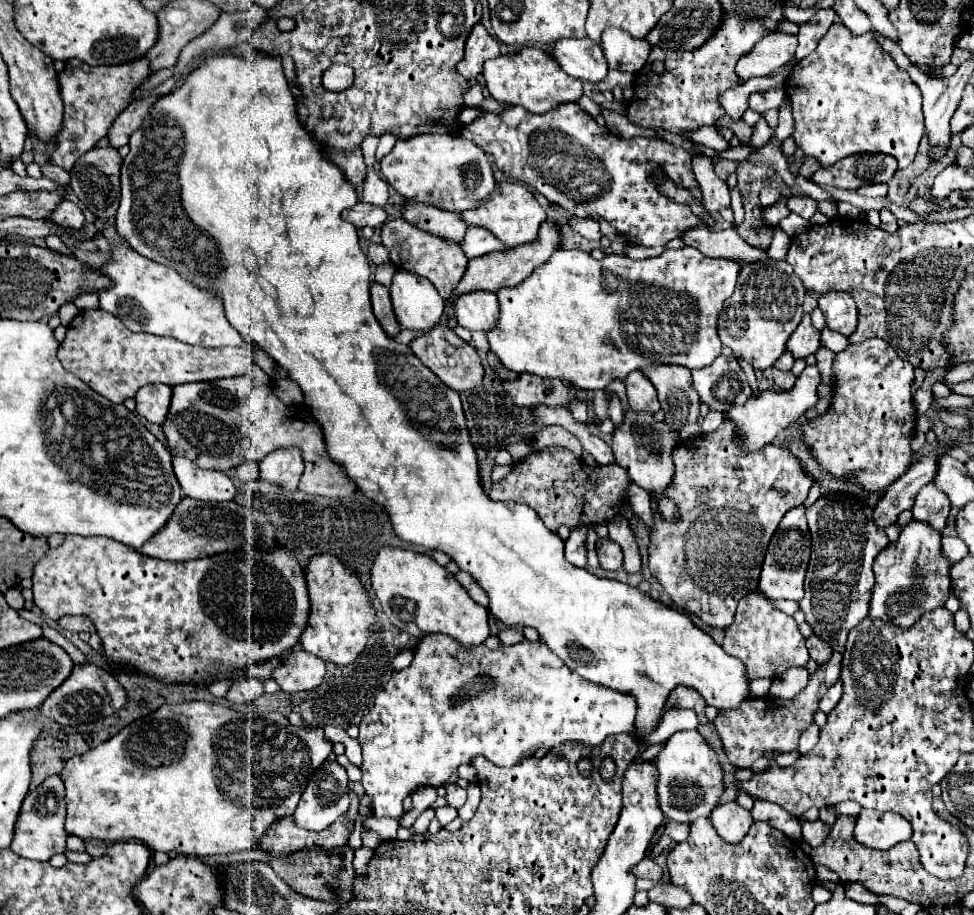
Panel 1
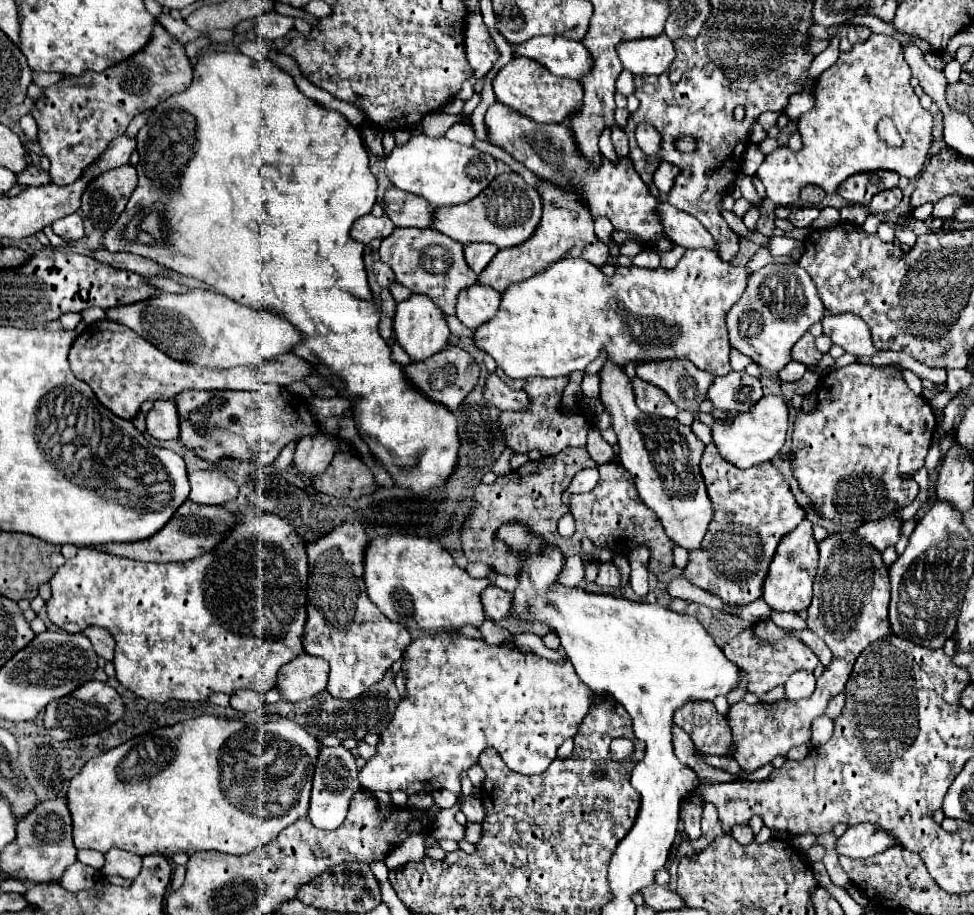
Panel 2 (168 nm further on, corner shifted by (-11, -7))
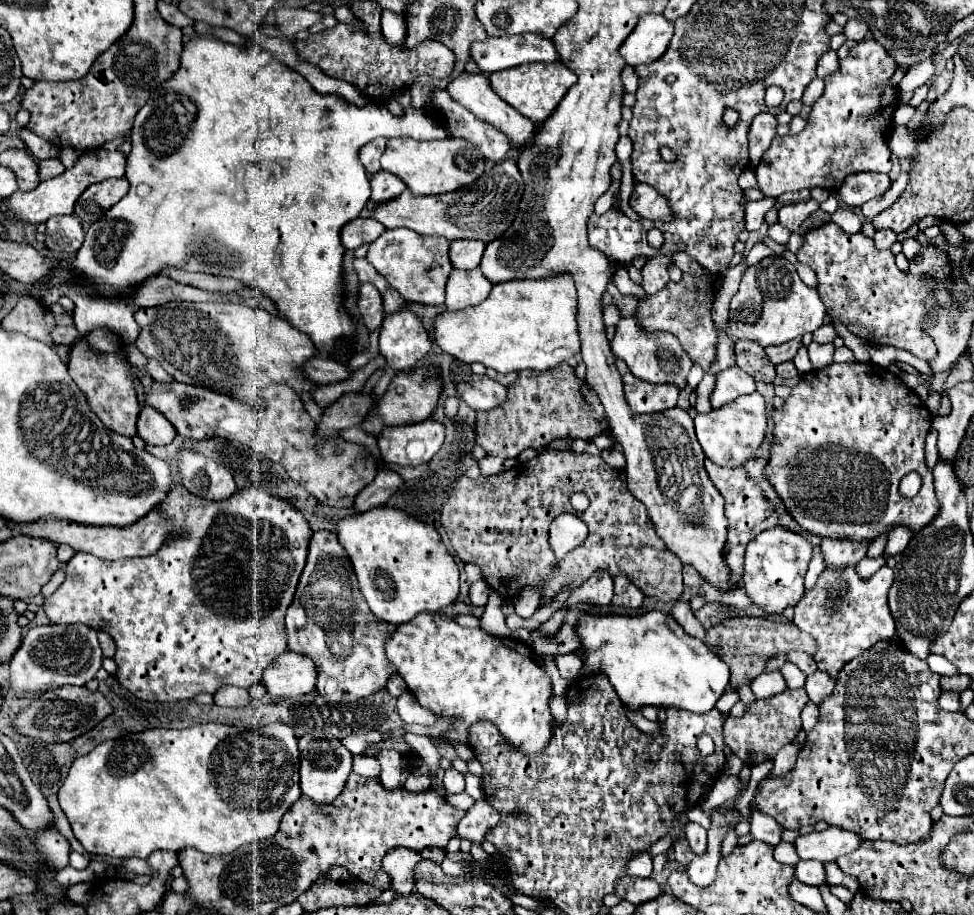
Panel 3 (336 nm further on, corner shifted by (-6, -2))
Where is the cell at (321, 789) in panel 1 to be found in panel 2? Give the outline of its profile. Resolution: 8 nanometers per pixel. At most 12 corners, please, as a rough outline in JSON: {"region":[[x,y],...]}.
{"region":[[320,748],[310,822],[336,830],[360,790],[350,750]]}

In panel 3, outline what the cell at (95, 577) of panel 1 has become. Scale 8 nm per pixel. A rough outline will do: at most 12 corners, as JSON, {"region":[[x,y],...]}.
{"region":[[181,483],[149,557],[75,553],[43,609],[145,701],[249,689],[313,531]]}

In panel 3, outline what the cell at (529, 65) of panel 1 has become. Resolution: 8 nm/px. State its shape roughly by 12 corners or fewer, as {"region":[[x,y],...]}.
{"region":[[561,61],[489,75],[493,91],[535,125],[577,75]]}

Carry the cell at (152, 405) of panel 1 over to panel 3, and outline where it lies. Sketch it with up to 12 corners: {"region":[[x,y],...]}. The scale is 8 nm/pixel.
{"region":[[143,407],[137,435],[147,445],[167,445],[177,431],[153,407]]}

